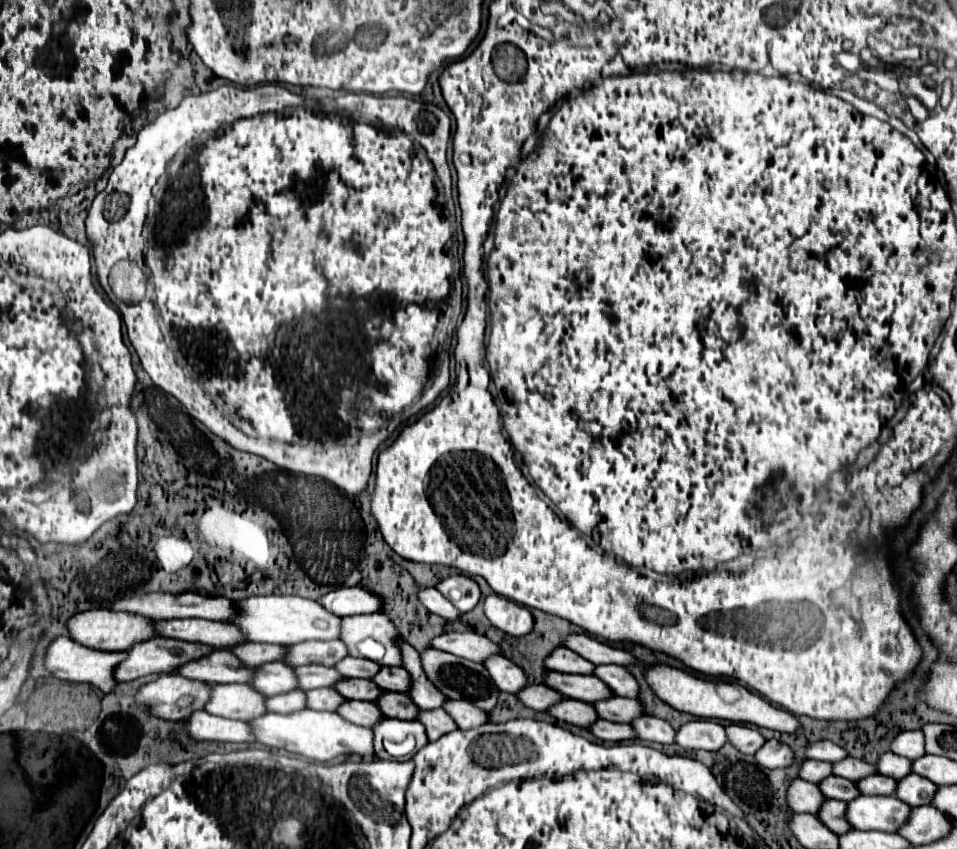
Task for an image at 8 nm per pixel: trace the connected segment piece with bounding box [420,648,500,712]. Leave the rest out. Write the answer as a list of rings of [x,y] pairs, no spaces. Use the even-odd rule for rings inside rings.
[[[430,648],[428,652],[422,652],[420,656],[422,656],[422,666],[424,666],[426,676],[448,698],[452,698],[452,700],[468,700],[468,702],[472,702],[472,704],[480,706],[482,710],[488,710],[488,712],[496,706],[498,696],[500,696],[500,690],[492,682],[486,666],[476,664],[476,662],[470,662],[470,660],[460,658],[460,656],[454,656],[454,654],[448,654],[448,652],[442,652],[442,650],[436,650],[436,648]]]

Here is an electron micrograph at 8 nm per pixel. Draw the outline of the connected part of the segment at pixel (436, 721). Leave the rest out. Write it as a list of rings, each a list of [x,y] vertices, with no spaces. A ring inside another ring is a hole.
[[[442,708],[440,710],[422,710],[418,720],[426,726],[430,742],[434,742],[440,736],[444,736],[446,732],[452,732],[452,730],[458,728],[456,722],[452,722],[452,716]]]

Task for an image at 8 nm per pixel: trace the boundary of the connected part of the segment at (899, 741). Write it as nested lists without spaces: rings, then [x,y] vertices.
[[[920,730],[898,734],[894,738],[894,742],[892,742],[892,752],[898,754],[898,756],[904,756],[904,758],[910,758],[910,760],[922,758],[926,754],[926,750],[924,750],[924,734]]]

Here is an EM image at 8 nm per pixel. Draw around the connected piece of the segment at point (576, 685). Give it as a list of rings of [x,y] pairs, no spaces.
[[[548,672],[546,684],[566,698],[582,700],[582,702],[600,702],[606,698],[612,698],[614,692],[594,676],[576,676],[576,674],[562,674],[562,672]]]

